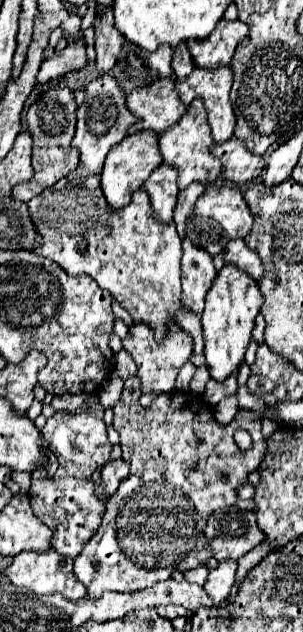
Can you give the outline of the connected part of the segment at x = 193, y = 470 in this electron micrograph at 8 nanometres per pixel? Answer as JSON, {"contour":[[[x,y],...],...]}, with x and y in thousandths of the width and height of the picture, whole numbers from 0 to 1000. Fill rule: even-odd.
{"contour":[[[436,595],[409,603],[406,625],[373,644],[373,676],[399,688],[406,726],[426,729],[432,748],[393,767],[380,783],[347,796],[347,812],[314,847],[281,859],[274,872],[248,881],[248,910],[287,929],[287,945],[327,945],[340,935],[465,935],[525,919],[558,916],[578,903],[617,907],[657,894],[677,894],[703,881],[696,859],[670,847],[670,834],[703,809],[743,805],[782,796],[782,774],[815,764],[822,745],[842,745],[868,729],[881,707],[868,707],[861,663],[842,650],[789,647],[756,672],[729,672],[710,663],[703,644],[637,619],[564,619],[525,625],[492,644],[459,641],[462,600]],[[782,679],[822,682],[835,707],[795,714],[769,695]]]}

